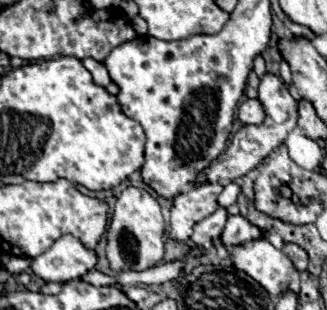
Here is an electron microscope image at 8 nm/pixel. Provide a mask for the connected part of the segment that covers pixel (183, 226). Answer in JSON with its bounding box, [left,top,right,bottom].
[166,184,222,242]

